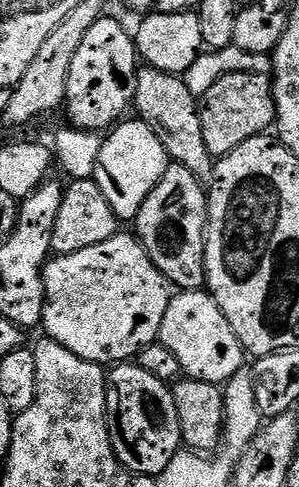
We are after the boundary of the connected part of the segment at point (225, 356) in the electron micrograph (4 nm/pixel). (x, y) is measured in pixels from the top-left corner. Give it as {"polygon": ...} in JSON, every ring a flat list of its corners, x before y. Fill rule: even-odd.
{"polygon":[[181,290,170,299,167,314,163,314,160,343,175,354,182,373,188,379,224,385,246,367,247,353,239,342,231,322,219,310,212,296,205,290]]}

